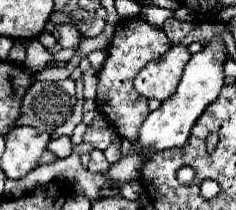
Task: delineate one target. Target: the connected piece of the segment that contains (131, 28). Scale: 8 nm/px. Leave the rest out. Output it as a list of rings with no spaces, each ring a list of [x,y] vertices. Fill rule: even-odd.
[[[140,17],[120,21],[116,25],[112,43],[108,47],[108,59],[102,65],[102,69],[98,71],[96,101],[104,109],[108,123],[114,125],[114,129],[120,133],[120,137],[128,137],[133,145],[136,145],[136,141],[138,141],[138,129],[142,125],[142,119],[146,119],[144,115],[148,115],[148,99],[142,97],[140,93],[136,93],[132,81],[146,63],[158,59],[168,49],[170,49],[170,41],[162,29],[150,27]]]

